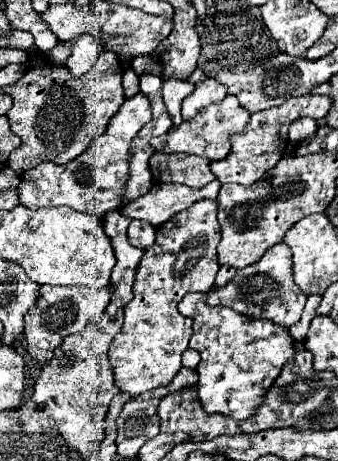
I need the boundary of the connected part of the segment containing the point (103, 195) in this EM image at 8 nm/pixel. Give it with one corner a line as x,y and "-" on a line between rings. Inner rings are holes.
143,93
135,95
133,99
125,99
121,109
109,121
107,131
101,137
93,139
89,149
81,153
77,159
73,159
67,165
41,163
37,165
37,169
25,171
21,175
21,185
19,185
21,205
29,209
65,205
79,213
93,215
97,219
103,219
107,213
119,209
129,179
129,143
139,133
139,129
145,123
149,123
149,119
151,119
151,107
149,99

